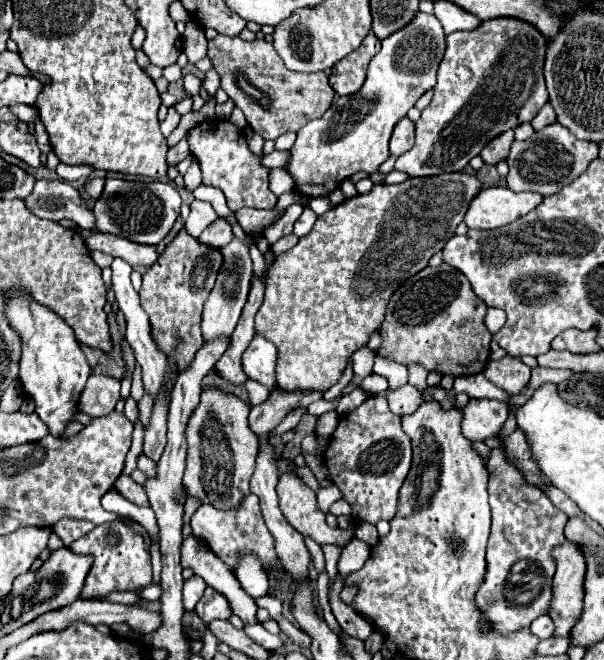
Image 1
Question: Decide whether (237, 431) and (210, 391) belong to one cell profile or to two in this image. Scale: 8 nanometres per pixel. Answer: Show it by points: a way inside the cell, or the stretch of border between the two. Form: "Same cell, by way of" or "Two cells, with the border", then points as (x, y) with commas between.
Same cell, by way of (237, 426)

